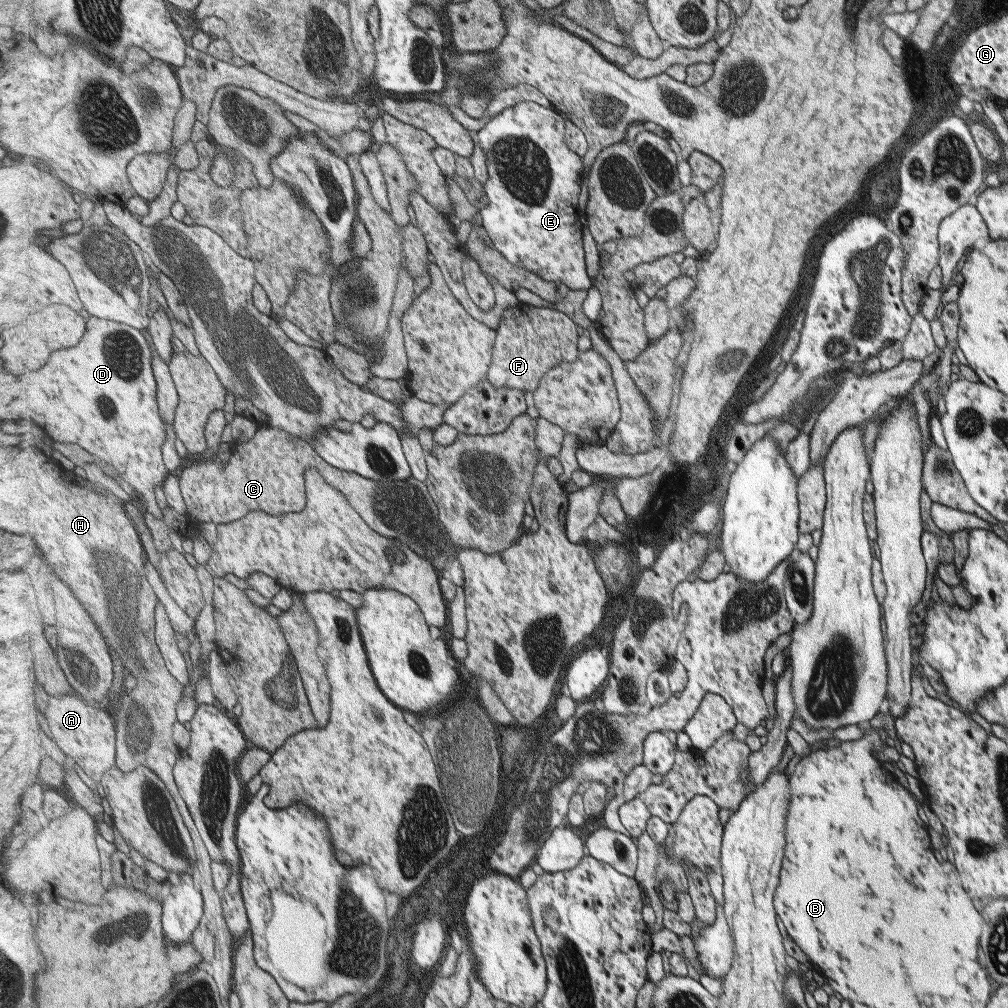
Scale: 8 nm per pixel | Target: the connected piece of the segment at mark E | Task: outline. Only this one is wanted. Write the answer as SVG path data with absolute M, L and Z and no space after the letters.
M520 102L507 108L474 133L489 156L489 180L485 183L486 197L490 200L485 209L480 210L482 224L489 233L494 247L505 255L515 266L534 272L545 280L562 282L572 290L589 290L593 286L592 276L587 274L585 248L583 248L583 228L575 210L575 190L577 200L582 194L584 180L584 158L571 150L566 138L567 118L555 109L538 102Z

